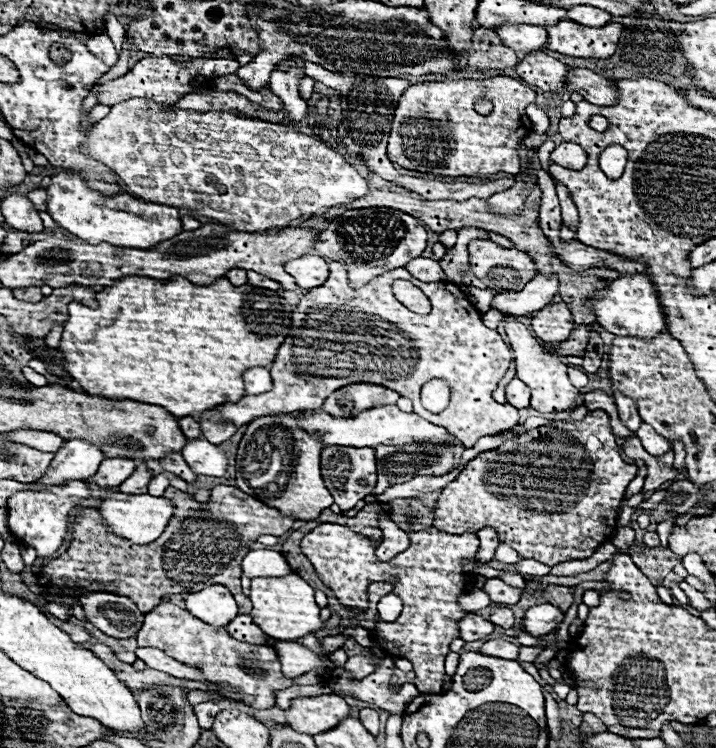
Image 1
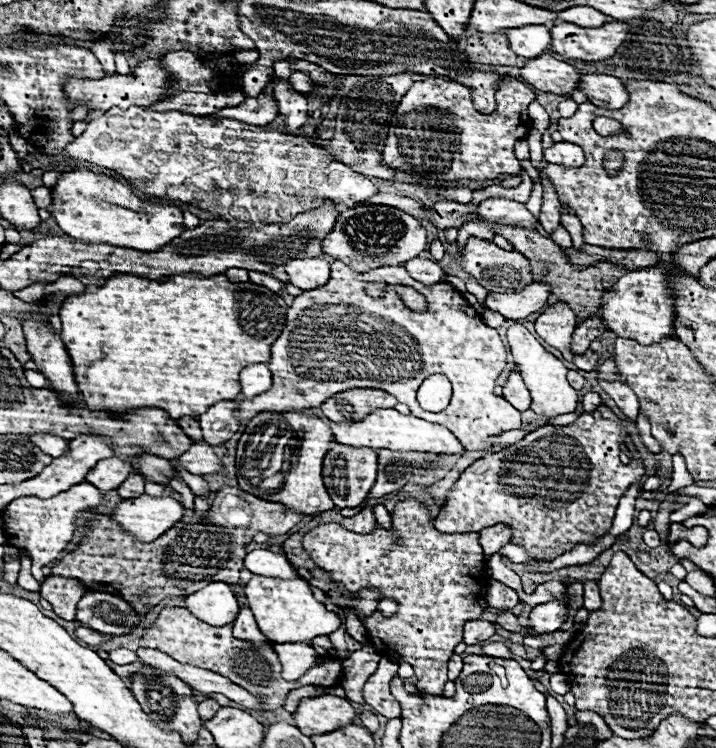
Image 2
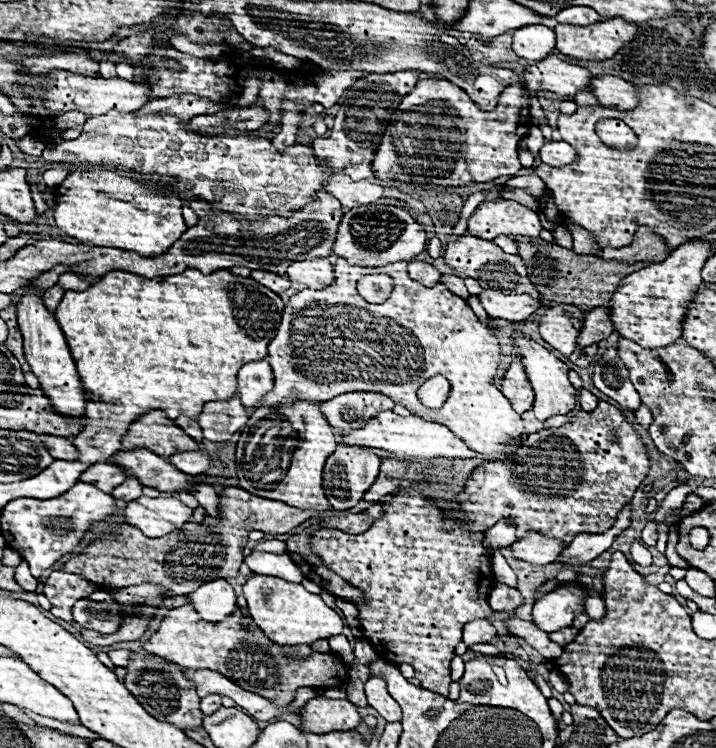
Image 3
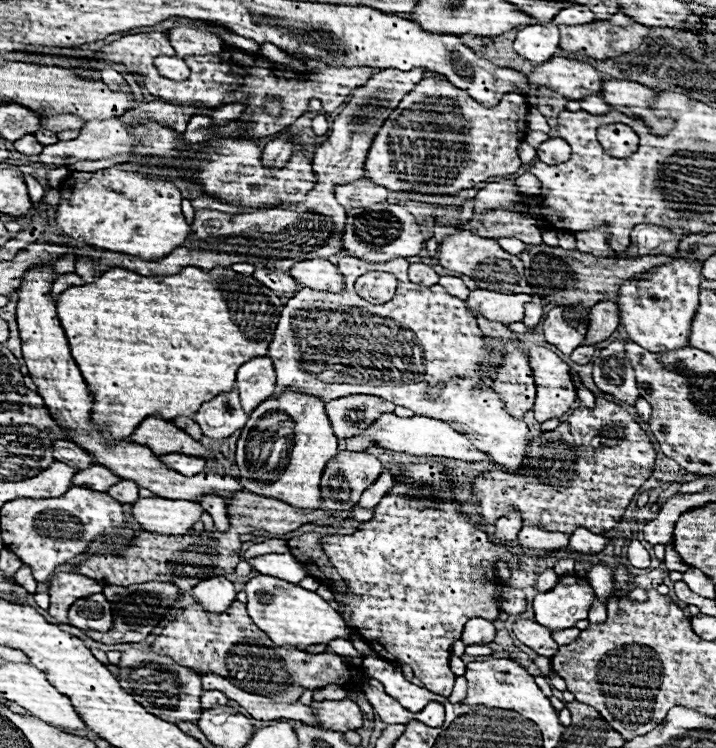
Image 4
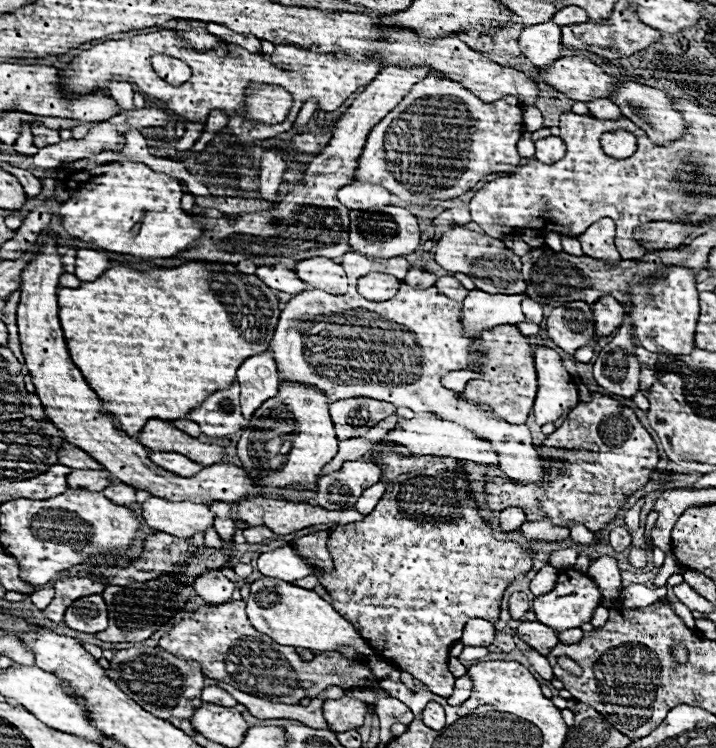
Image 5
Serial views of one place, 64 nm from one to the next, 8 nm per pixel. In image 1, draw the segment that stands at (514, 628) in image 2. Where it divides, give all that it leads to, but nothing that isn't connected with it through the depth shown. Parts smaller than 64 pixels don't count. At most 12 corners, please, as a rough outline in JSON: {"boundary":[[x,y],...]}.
{"boundary":[[490,604],[490,622],[510,628],[514,614],[510,608]]}

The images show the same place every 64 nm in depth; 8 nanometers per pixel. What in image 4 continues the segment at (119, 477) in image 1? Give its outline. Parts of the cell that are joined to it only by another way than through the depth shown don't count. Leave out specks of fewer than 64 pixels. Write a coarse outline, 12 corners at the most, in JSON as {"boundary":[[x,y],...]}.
{"boundary":[[100,464],[80,470],[72,484],[98,492],[118,484],[118,478]]}

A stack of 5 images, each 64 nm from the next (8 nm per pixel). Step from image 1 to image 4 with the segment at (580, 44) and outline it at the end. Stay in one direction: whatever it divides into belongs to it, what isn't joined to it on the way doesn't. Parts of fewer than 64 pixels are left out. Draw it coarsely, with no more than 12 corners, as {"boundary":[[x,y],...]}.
{"boundary":[[624,14],[558,26],[560,48],[596,60],[632,52],[646,26]]}

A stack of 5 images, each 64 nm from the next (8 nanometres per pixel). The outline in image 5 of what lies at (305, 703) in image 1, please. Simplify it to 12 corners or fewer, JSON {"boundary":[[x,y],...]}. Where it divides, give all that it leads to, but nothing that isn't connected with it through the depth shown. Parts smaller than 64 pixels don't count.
{"boundary":[[356,698],[326,700],[324,720],[330,730],[360,728],[366,704]]}

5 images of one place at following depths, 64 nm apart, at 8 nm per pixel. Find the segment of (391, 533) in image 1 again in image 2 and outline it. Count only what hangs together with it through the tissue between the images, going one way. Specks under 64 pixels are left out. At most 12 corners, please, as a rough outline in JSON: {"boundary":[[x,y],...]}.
{"boundary":[[382,504],[374,506],[378,526],[392,530],[390,514]]}

